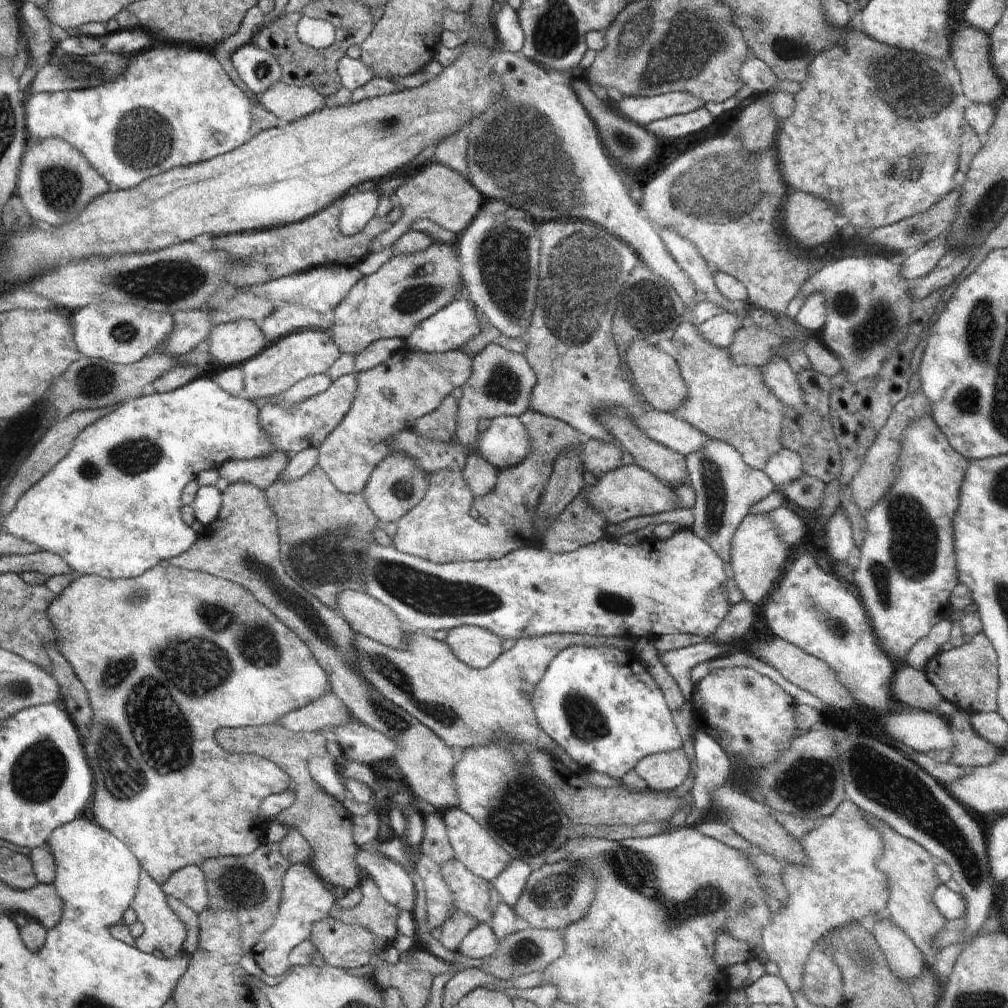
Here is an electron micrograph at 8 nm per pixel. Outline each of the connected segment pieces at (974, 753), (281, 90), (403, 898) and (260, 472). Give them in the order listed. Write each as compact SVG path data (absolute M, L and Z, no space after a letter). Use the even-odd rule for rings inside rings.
M952 730L955 745L951 752L951 762L963 768L972 769L998 761L1004 751L973 730Z
M281 81L258 95L257 100L268 112L276 115L282 125L326 108L324 96L314 88L292 87Z
M360 848L356 853L355 863L376 883L386 902L392 903L401 911L410 912L414 909L414 883L400 863L382 853Z
M277 451L265 457L226 461L218 468L220 478L225 477L229 484L238 481L254 483L265 491L289 465L290 456L292 454Z

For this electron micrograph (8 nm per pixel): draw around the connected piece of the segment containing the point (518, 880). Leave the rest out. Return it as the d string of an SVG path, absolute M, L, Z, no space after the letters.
M514 859L504 873L491 881L503 898L502 902L512 910L521 897L531 871L523 860Z

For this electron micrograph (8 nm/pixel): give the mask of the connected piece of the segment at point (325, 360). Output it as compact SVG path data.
M304 329L285 336L278 342L269 344L254 360L240 365L245 376L243 397L250 401L277 397L306 376L325 374L340 355L338 346L326 330Z

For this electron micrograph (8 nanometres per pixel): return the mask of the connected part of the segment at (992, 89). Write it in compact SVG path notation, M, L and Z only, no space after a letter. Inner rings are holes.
M972 25L953 33L951 40L950 58L958 70L963 93L974 103L990 105L1006 92L1001 78L995 73L991 62L991 40L983 30Z

